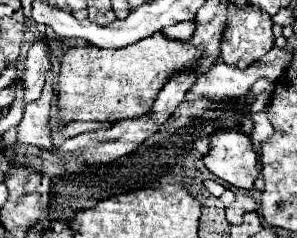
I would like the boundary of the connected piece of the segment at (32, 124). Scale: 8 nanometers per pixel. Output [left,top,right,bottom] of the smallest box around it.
[17,83,51,149]

